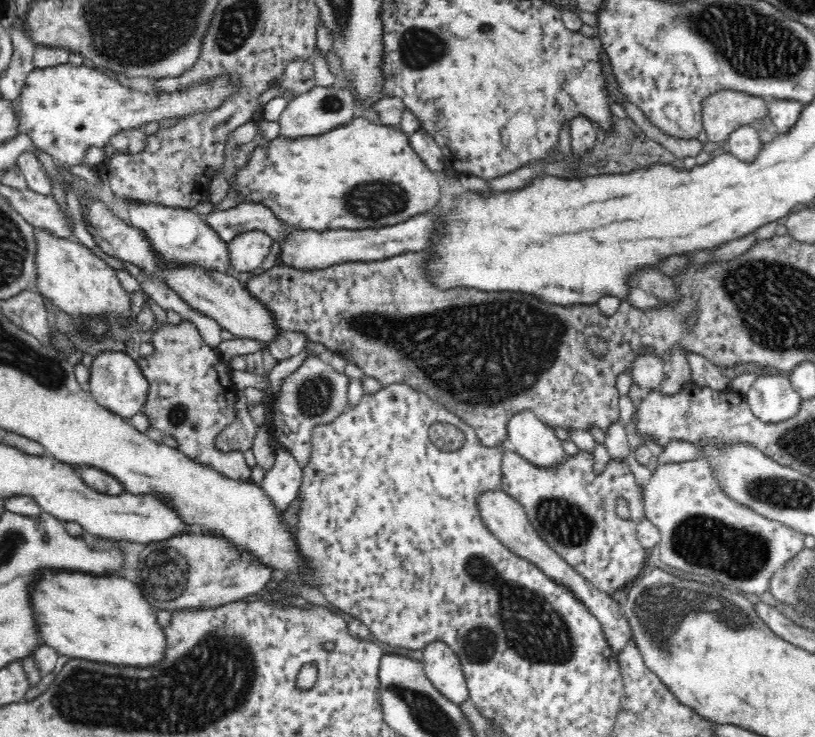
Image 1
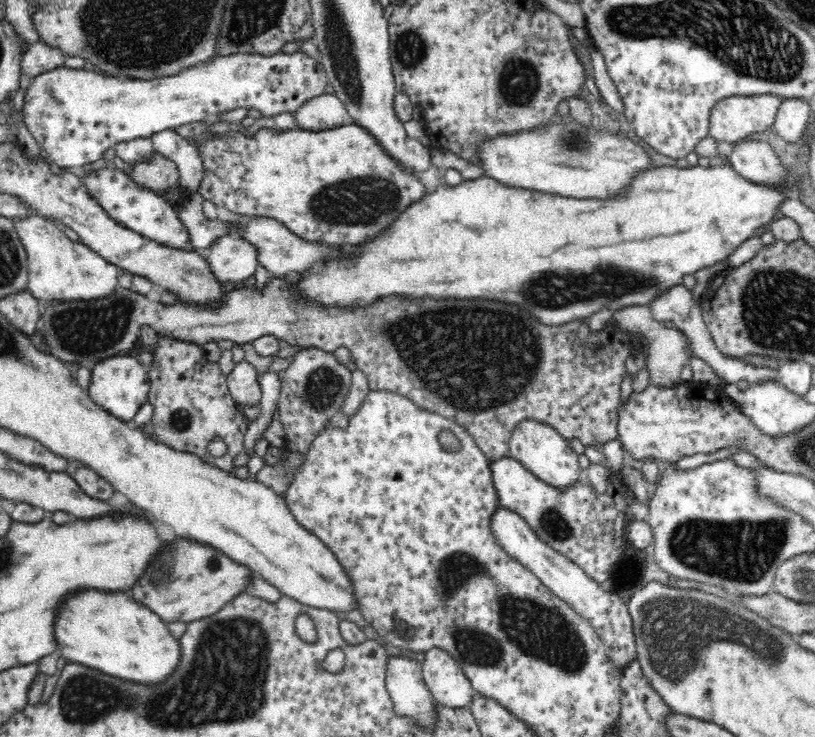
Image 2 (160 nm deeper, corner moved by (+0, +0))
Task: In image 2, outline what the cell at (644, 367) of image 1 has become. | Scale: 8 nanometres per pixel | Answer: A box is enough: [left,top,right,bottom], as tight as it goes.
[611,305,690,388]

